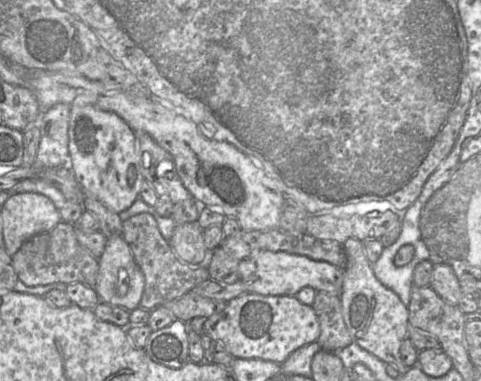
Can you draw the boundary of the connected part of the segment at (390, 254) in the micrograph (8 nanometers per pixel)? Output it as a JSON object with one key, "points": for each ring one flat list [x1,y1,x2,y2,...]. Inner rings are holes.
{"points":[[414,203,401,214,401,232,397,240,388,247,384,247,381,256,372,264,372,269,377,279,387,288,394,291,402,303,408,306,411,300,413,287,413,275,416,265,429,260,434,265,439,264,430,259,431,250,423,249,423,245,418,243,418,248,414,245,414,255,412,260,403,266,397,266,394,258,400,245,396,244,402,237,405,229,406,214,414,207]]}

